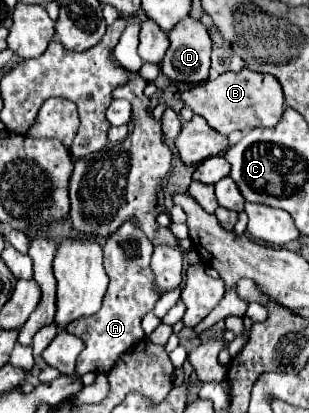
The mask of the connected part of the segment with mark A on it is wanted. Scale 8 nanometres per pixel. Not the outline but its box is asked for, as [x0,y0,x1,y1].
[66,221,160,373]

